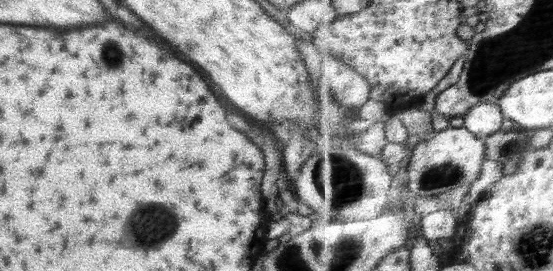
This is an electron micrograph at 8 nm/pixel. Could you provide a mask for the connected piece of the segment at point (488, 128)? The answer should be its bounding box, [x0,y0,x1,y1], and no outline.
[464,103,505,138]

